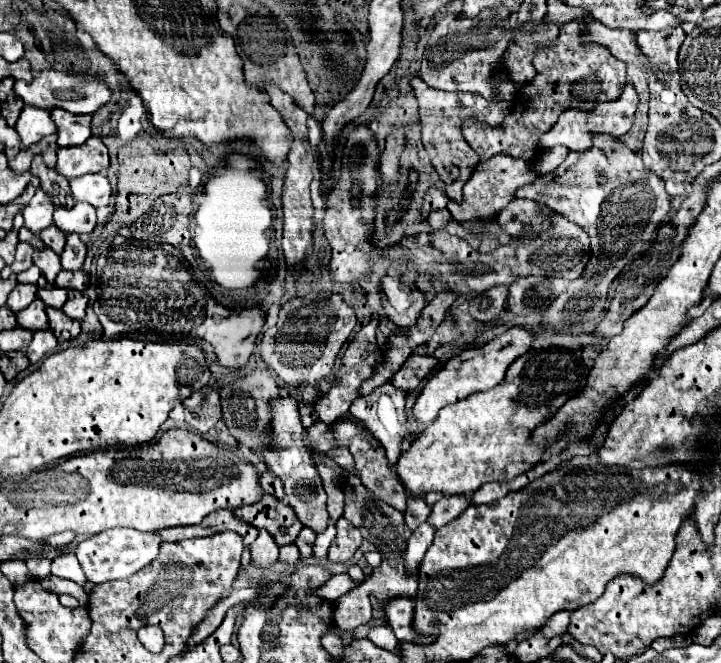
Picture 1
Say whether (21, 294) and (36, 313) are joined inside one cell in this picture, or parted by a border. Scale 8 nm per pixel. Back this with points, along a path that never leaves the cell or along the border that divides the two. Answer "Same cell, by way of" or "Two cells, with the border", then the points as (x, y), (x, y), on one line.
Two cells, with the border (16, 312), (20, 312), (22, 309), (28, 308), (28, 305), (31, 305), (32, 301), (34, 301), (34, 299), (37, 298)

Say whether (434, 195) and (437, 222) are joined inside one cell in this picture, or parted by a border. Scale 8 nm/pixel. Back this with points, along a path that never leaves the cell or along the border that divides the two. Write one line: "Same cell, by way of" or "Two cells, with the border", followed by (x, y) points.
Two cells, with the border (427, 221), (431, 211), (442, 210), (444, 208), (447, 208)

